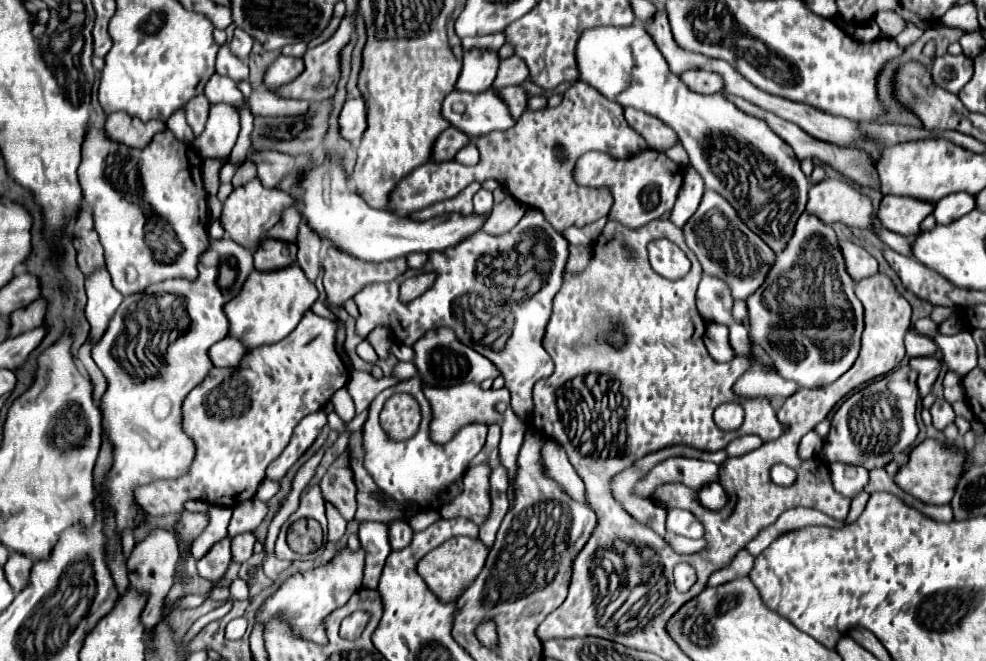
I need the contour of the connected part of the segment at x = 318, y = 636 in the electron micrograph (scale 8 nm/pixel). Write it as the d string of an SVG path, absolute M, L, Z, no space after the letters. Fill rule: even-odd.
M362 547L358 552L350 552L348 548L342 548L328 564L314 568L310 572L304 572L304 574L294 574L292 578L288 578L280 586L280 590L264 602L264 606L260 608L260 612L256 616L256 622L266 624L272 616L278 614L294 626L294 632L298 636L306 636L308 640L312 640L316 644L328 644L326 632L320 626L322 618L326 618L332 610L344 606L348 602L348 598L362 588L364 564L365 552L362 552Z

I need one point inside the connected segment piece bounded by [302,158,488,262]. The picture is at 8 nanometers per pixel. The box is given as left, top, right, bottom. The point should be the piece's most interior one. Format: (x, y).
(331, 207)

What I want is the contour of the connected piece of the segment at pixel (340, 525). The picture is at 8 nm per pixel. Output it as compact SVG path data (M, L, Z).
M326 504L326 516L328 516L328 542L338 542L344 536L346 522L330 504Z

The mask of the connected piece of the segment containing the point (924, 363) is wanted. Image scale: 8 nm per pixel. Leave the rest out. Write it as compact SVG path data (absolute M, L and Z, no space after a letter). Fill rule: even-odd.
M920 356L910 360L910 368L918 372L918 388L920 396L928 396L934 388L934 382L940 374L940 360L934 356Z

